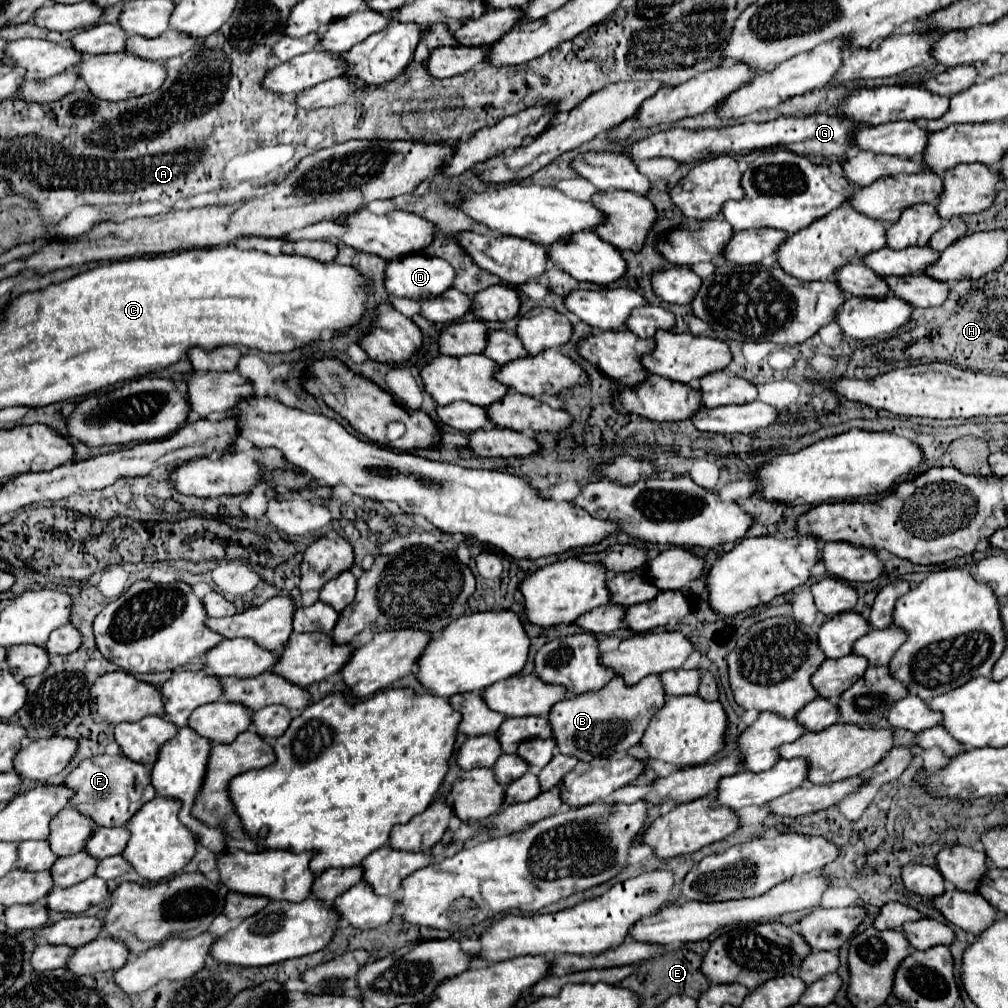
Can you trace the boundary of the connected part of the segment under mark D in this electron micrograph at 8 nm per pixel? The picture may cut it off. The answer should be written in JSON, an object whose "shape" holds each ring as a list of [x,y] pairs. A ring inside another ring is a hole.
{"shape":[[[418,253],[394,259],[386,267],[386,289],[394,297],[436,299],[452,287],[454,267],[440,257],[422,257]]]}

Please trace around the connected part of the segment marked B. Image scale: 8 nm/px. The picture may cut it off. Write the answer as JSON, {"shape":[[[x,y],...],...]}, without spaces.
{"shape":[[[656,675],[644,677],[632,687],[626,687],[620,677],[612,677],[600,691],[558,701],[550,709],[548,723],[560,753],[572,755],[580,761],[592,761],[596,757],[616,759],[626,755],[632,745],[640,743],[652,715],[664,705],[664,701],[664,689]]]}

